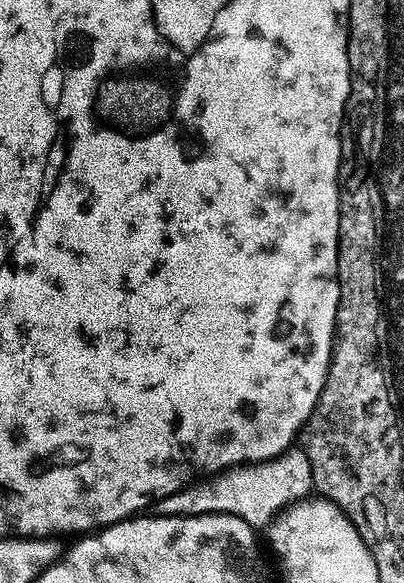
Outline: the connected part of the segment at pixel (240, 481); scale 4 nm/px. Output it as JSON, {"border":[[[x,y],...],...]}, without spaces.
{"border":[[[293,446],[272,460],[259,460],[257,464],[237,464],[235,468],[226,468],[215,476],[201,479],[183,488],[181,492],[155,501],[154,508],[161,516],[230,514],[242,518],[251,528],[264,530],[284,509],[305,499],[312,491],[310,458],[304,453],[303,447]]]}

